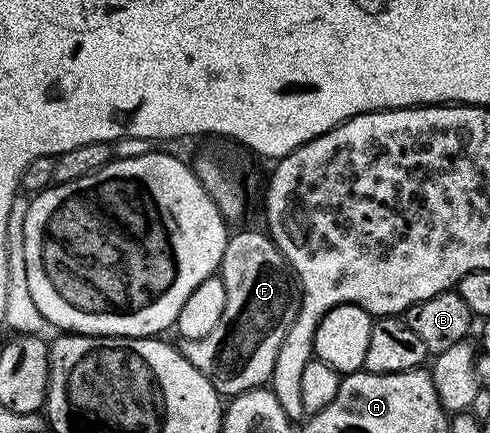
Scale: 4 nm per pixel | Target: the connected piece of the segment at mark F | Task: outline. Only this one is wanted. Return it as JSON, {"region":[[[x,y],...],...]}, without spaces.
{"region":[[[239,231],[230,236],[225,245],[222,270],[231,271],[225,313],[221,313],[221,321],[217,321],[213,333],[200,339],[179,339],[177,346],[189,365],[197,369],[217,389],[220,396],[234,397],[242,391],[253,391],[262,388],[273,373],[273,361],[277,361],[277,349],[281,349],[281,341],[285,341],[285,333],[289,333],[289,325],[299,312],[301,292],[299,281],[287,259],[279,252],[271,236],[259,231]]]}

